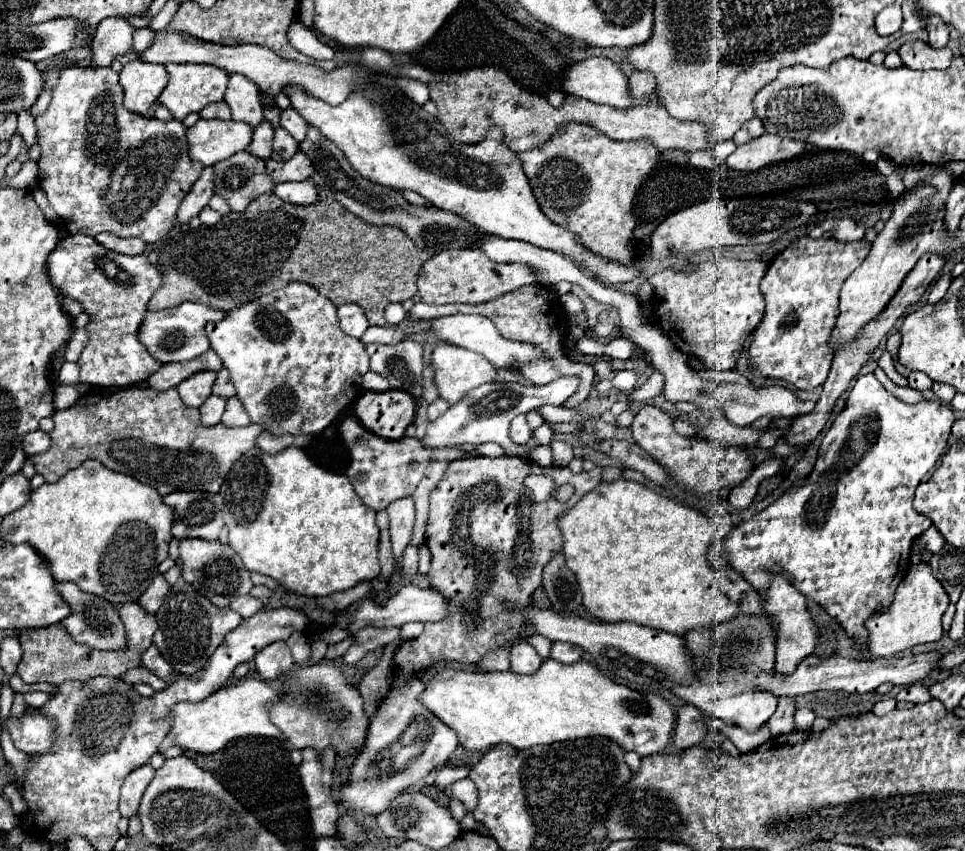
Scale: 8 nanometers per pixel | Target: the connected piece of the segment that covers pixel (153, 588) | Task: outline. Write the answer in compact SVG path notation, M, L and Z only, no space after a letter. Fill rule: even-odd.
M157 575L157 577L153 579L153 583L149 585L149 589L143 593L143 597L139 599L139 603L141 603L149 613L155 613L155 611L161 607L161 603L163 603L167 591L169 591L167 581L163 579L163 575Z

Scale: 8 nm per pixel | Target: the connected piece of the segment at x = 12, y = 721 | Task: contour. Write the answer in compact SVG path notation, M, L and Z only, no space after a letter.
M25 715L21 719L9 717L9 733L17 749L31 753L47 753L55 741L55 723L43 715Z

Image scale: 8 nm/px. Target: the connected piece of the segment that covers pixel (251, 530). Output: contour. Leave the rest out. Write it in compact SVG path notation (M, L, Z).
M259 447L247 451L239 461L235 461L231 471L227 473L227 477L225 477L225 481L219 489L219 495L225 501L223 519L225 519L225 525L229 527L229 545L233 547L235 553L241 555L243 565L253 573L261 573L261 575L267 575L267 577L275 579L277 583L281 583L289 591L295 591L295 593L307 595L307 597L325 597L325 595L331 595L331 593L337 593L337 591L351 589L361 581L373 581L381 573L381 565L379 565L379 557L377 557L377 551L379 551L379 527L375 523L377 513L371 507L363 505L361 497L355 493L355 489L351 487L351 481L347 481L347 477L321 469L319 465L315 465L305 455L303 449L287 447L287 449L283 449L281 453L275 453L275 455L263 453L263 449L259 449Z

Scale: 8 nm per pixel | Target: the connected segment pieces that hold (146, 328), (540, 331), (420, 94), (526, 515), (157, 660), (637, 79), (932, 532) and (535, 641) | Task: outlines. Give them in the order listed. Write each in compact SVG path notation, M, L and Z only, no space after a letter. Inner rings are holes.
M181 303L175 309L165 309L165 311L147 311L145 321L139 331L139 341L147 347L147 351L157 357L159 361L171 363L171 361L189 361L199 355L203 355L211 345L207 341L205 325L209 321L221 321L227 313L211 309L209 305L201 303Z
M543 285L519 287L511 293L505 293L503 297L497 297L497 301L485 301L483 305L427 305L427 303L415 303L411 313L421 317L421 319L439 319L439 317L445 317L445 315L459 315L459 313L483 315L483 317L487 317L495 323L495 327L499 329L499 333L505 339L531 343L531 345L539 347L545 353L545 357L529 361L525 365L515 365L515 369L517 369L519 375L529 379L533 385L544 385L544 376L548 376L548 373L555 374L552 375L552 379L551 377L546 379L546 384L562 376L577 375L577 377L581 377L579 391L565 403L565 407L581 403L589 395L589 391L593 389L593 377L595 377L593 367L587 365L587 363L575 363L565 355L565 351L567 351L565 349L565 337L563 337L567 333L565 313L557 305L557 301L553 301L553 293L551 293L549 287L543 287ZM527 373L529 373L529 377L527 377Z
M399 77L399 79L397 79L397 85L399 85L399 89L403 89L403 93L407 93L407 97L411 97L415 103L425 105L425 103L429 101L429 87L427 87L425 83Z
M469 457L469 459L455 459L449 463L443 479L439 481L439 485L431 491L431 509L429 509L429 525L427 525L427 533L425 533L425 543L427 547L431 549L431 555L433 555L433 561L431 561L431 569L427 573L429 577L429 587L435 587L437 593L443 593L443 597L447 597L447 603L449 603L449 615L447 615L447 621L437 621L437 623L425 623L425 629L419 637L415 639L409 639L409 641L403 641L397 651L395 651L395 657L393 657L393 679L397 681L397 677L401 677L403 681L411 681L411 677L419 677L425 669L429 669L431 665L439 663L439 661L457 661L457 663L479 663L487 653L499 649L499 647L509 647L519 643L521 639L525 639L525 627L527 627L527 621L523 621L523 613L519 617L515 617L515 613L507 615L503 613L501 609L501 603L503 599L505 601L519 601L521 605L531 605L533 603L533 593L535 589L541 585L541 575L543 575L543 567L547 565L547 561L551 557L555 557L557 553L561 553L561 547L563 547L563 537L561 537L561 531L557 527L557 515L565 513L567 509L571 509L585 493L593 491L599 483L603 481L603 467L593 467L591 471L583 471L583 473L571 473L569 467L539 467L539 465L533 465L533 461L529 459L521 459L521 457L499 457L499 459L491 459L491 457ZM529 475L547 475L553 479L555 487L563 485L563 483L571 483L575 487L575 495L567 501L567 503L561 503L557 501L553 495L547 497L543 503L537 503L533 501L533 497L529 495L527 487L525 487L525 477Z
M151 645L147 649L147 669L151 673L155 673L157 677L161 677L161 679L169 679L169 675L173 673L171 665L161 657L161 653L159 653L159 649L155 645Z
M633 71L629 77L631 97L647 97L647 93L655 93L655 77L649 71Z
M929 527L927 529L927 533L923 533L921 537L919 537L919 541L921 541L921 545L923 545L923 549L927 551L927 553L939 553L939 549L943 547L943 537L941 537L941 533L935 529L935 527Z
M533 635L533 637L529 637L527 641L537 649L537 653L539 653L543 659L547 659L547 651L551 649L551 641L547 641L547 637L543 637L543 635Z

